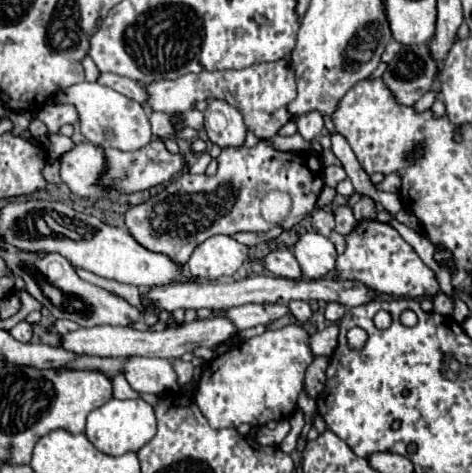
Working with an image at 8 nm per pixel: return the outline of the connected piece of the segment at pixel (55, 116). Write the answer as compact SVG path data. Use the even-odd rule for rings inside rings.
M45 105L35 117L47 125L47 133L59 133L65 123L77 121L77 109L73 105Z

